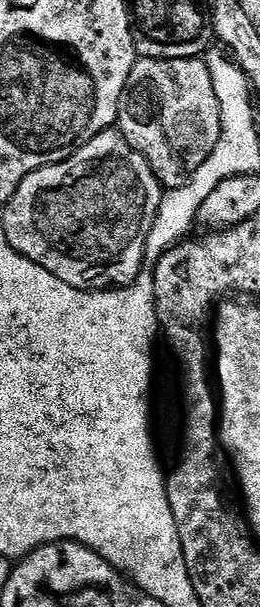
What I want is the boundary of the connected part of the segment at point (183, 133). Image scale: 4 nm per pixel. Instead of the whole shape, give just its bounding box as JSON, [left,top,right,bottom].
[117,57,221,190]

